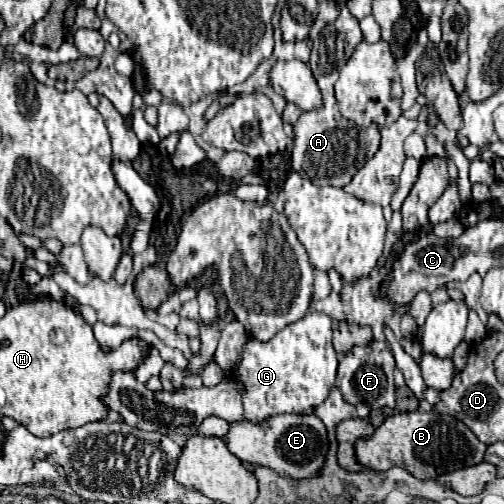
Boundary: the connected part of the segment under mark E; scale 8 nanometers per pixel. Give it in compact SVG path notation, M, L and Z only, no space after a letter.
M315 414L273 416L267 424L247 424L247 420L233 422L227 432L227 448L243 464L267 466L283 478L305 480L319 476L327 458L329 438L325 424Z

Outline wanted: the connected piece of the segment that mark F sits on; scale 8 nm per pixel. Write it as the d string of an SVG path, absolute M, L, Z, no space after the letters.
M371 342L367 346L351 348L337 370L337 388L341 390L345 402L359 404L363 402L369 408L395 408L395 384L393 384L395 358L385 342Z

